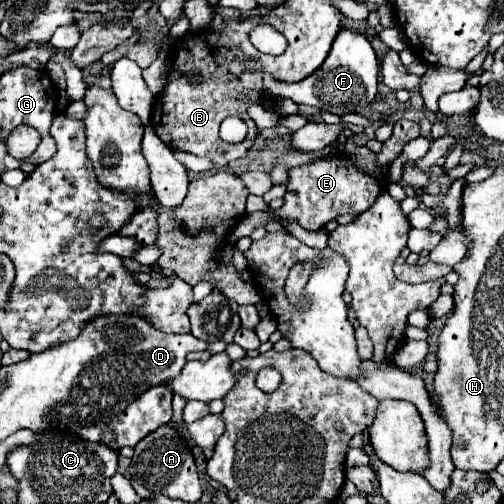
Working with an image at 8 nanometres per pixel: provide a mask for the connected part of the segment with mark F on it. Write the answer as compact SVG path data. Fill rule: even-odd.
M346 23L334 43L332 49L322 63L320 69L316 69L310 77L294 83L294 85L280 85L268 75L264 75L264 87L272 95L282 95L286 99L292 99L298 105L316 107L320 111L344 115L344 113L362 113L376 97L378 93L378 59L370 45L370 39L364 31L354 27L352 23Z

